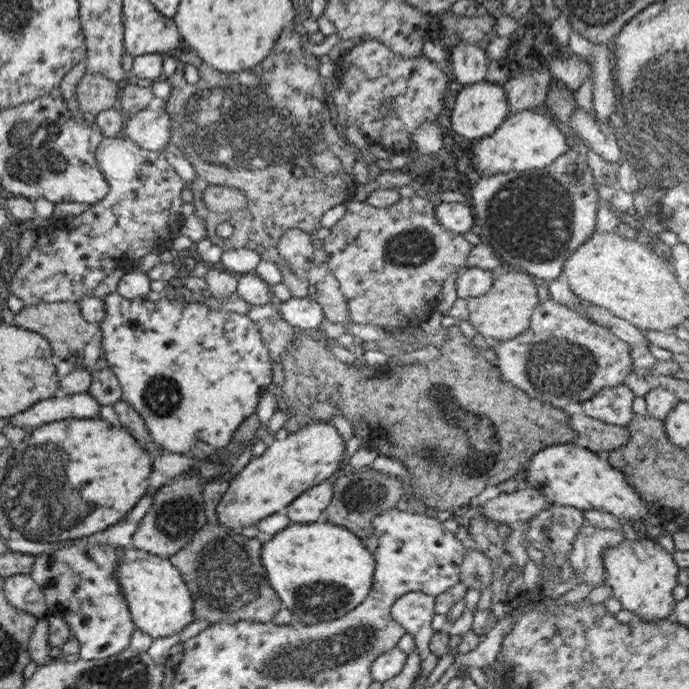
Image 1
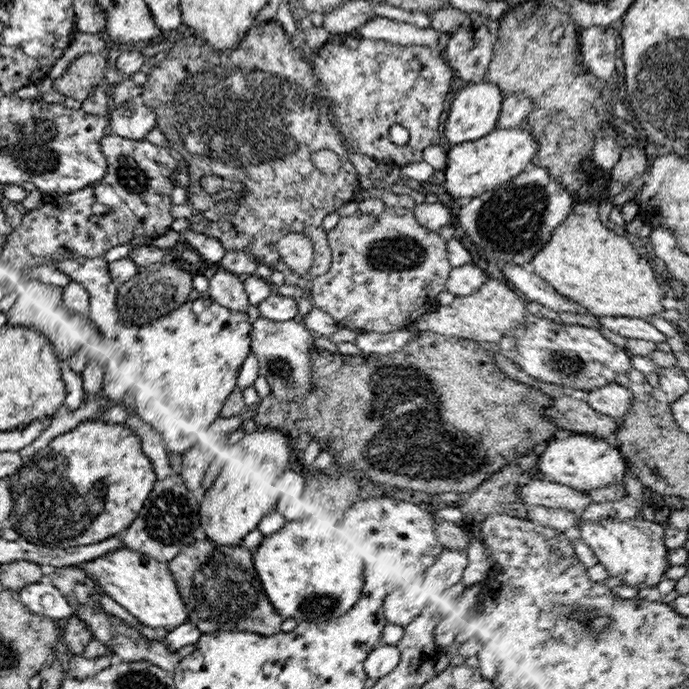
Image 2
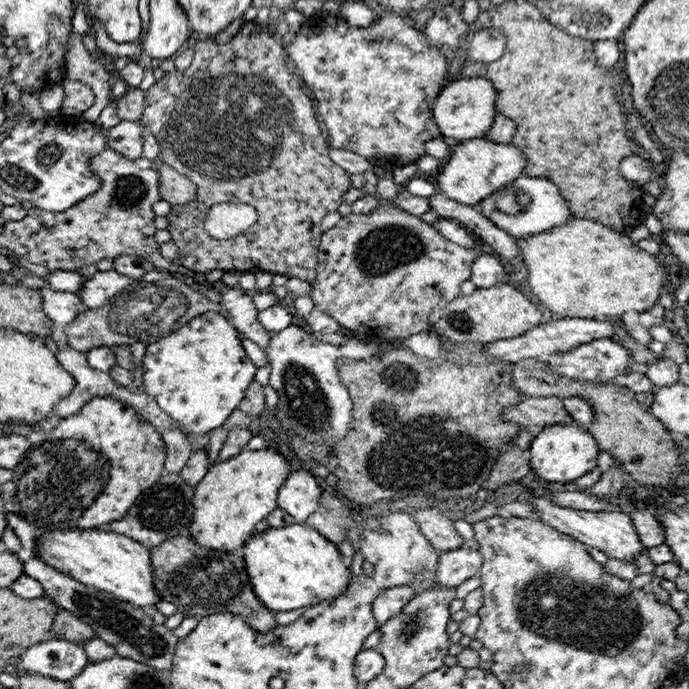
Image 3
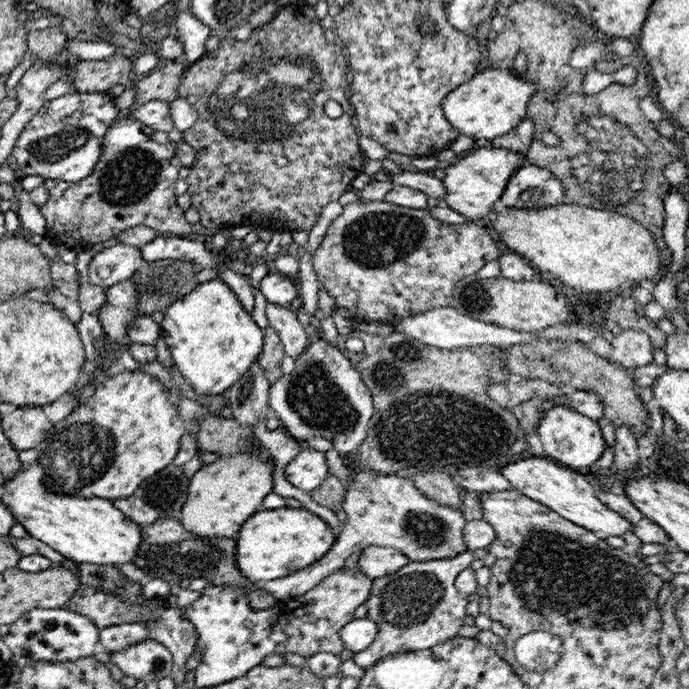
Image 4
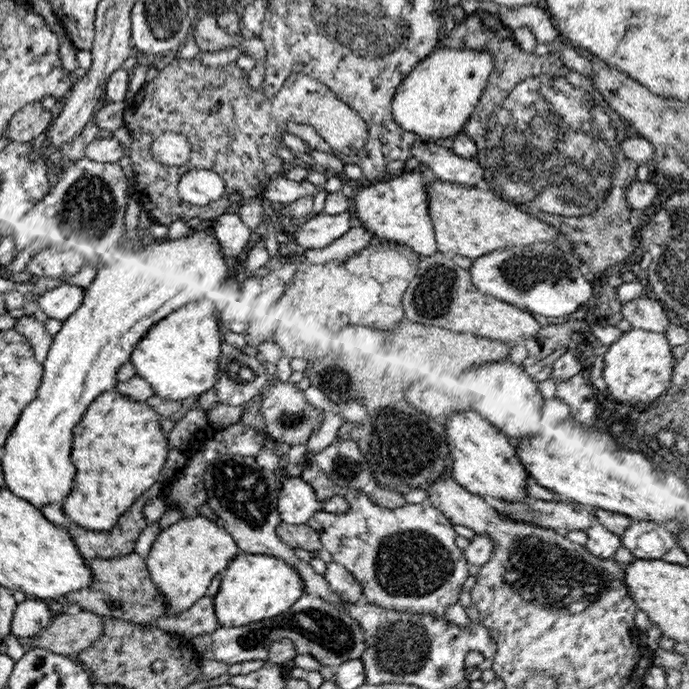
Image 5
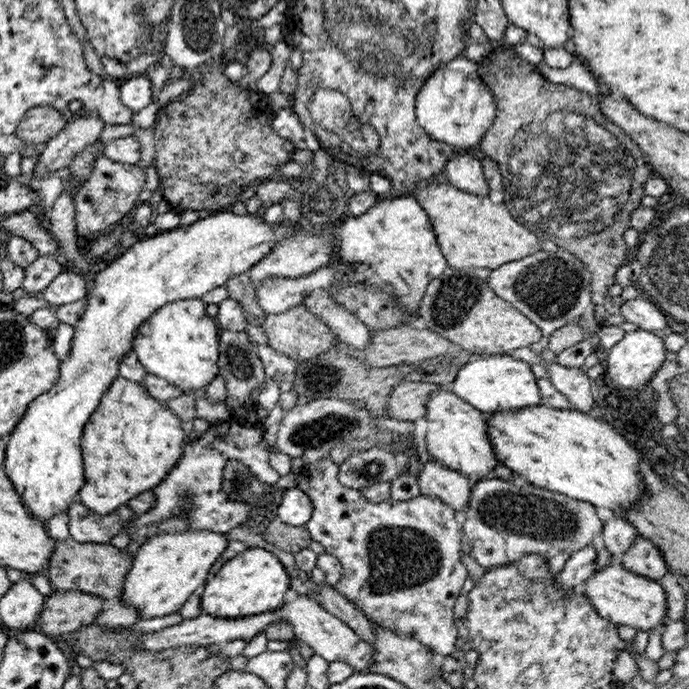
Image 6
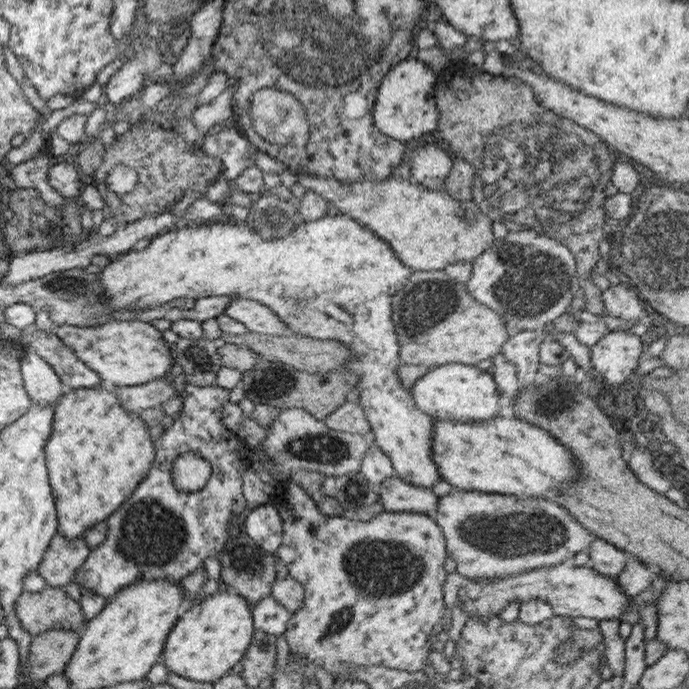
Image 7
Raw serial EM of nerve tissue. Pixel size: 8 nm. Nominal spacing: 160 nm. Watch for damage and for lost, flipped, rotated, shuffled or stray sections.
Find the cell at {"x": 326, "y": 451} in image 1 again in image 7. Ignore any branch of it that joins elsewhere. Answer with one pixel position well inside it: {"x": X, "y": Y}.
{"x": 121, "y": 646}

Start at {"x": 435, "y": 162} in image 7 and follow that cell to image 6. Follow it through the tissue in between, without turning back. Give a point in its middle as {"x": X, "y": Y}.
{"x": 465, "y": 173}

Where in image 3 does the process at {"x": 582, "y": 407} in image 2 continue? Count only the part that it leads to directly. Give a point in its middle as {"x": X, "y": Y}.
{"x": 534, "y": 414}

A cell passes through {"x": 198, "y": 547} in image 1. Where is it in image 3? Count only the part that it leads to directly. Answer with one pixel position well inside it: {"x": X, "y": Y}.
{"x": 198, "y": 582}

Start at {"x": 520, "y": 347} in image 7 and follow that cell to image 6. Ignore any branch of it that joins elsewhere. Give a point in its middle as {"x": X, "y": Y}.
{"x": 575, "y": 387}

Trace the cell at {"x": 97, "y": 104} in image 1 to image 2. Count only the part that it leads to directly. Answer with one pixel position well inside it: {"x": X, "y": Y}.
{"x": 86, "y": 71}

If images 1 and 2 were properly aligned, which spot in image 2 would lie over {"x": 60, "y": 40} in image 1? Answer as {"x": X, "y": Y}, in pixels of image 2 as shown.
{"x": 53, "y": 33}

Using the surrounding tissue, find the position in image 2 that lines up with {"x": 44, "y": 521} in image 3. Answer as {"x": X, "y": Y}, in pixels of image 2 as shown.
{"x": 48, "y": 535}

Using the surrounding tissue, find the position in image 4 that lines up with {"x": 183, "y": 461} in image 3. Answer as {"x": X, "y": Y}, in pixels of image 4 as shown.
{"x": 194, "y": 445}

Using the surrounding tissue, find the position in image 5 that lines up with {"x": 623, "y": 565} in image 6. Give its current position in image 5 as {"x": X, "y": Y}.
{"x": 628, "y": 549}

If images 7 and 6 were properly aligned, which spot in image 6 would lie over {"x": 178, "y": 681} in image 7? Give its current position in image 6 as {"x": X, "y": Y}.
{"x": 200, "y": 631}

